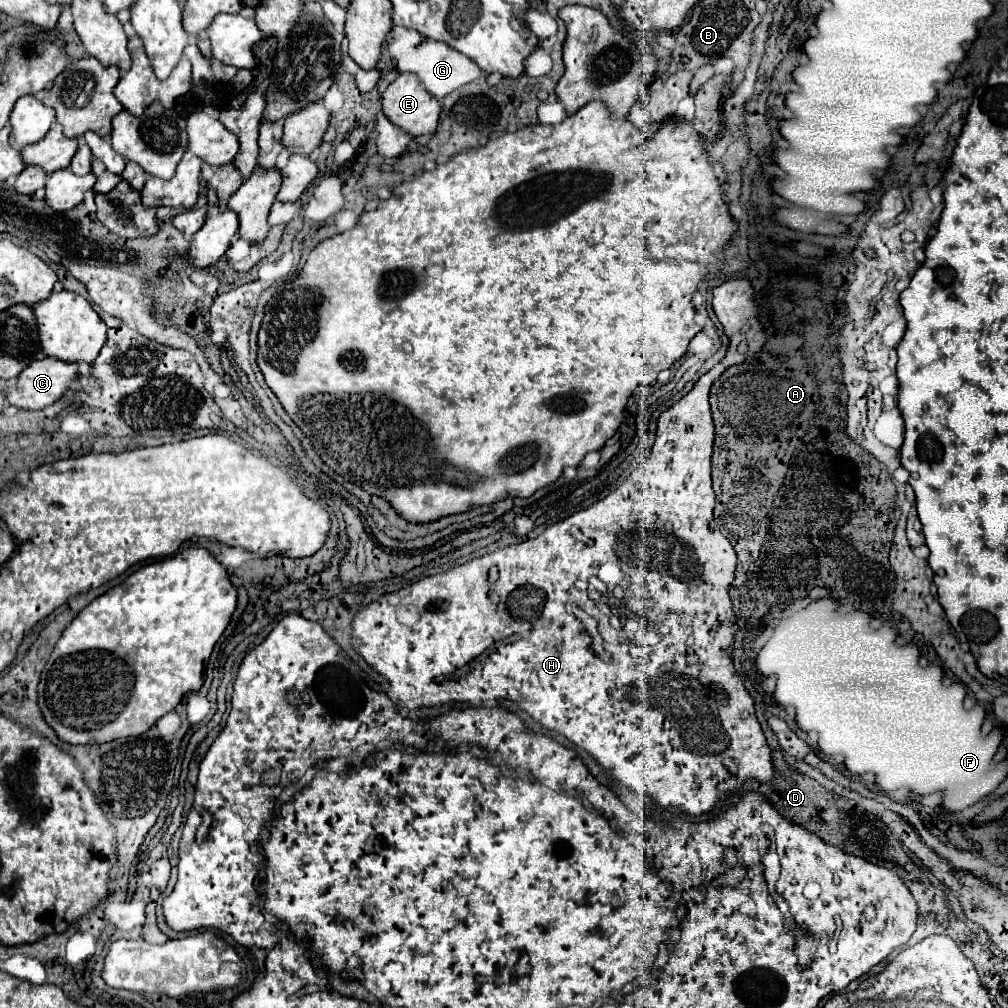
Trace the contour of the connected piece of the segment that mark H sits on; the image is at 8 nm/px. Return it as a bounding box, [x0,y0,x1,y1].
[350,278,774,816]

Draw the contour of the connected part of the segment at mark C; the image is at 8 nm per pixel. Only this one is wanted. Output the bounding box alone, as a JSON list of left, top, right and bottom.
[6,358,78,410]

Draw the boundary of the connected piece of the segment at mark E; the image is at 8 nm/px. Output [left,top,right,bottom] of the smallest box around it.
[382,72,440,136]

